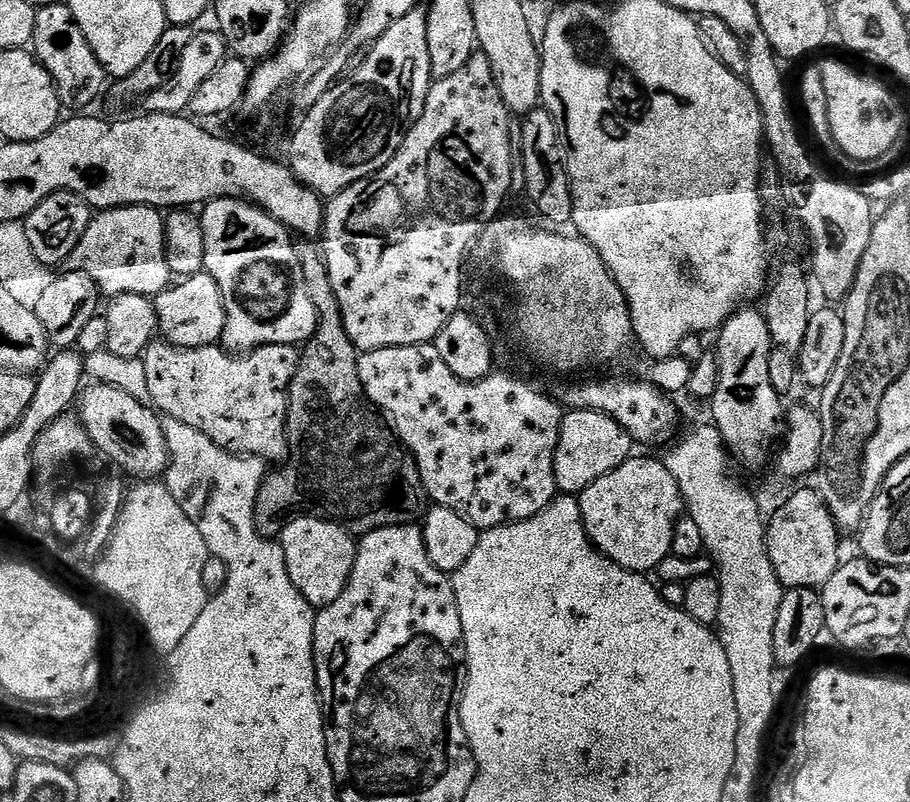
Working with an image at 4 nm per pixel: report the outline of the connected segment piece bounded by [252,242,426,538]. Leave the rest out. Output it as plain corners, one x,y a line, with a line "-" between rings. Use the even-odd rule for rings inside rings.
301,243
298,251
306,294
310,294
310,302
314,302
317,329
303,345
303,359
288,388
287,457
277,467
281,467
277,472
269,471
265,475
252,521
256,524
256,531
269,538
281,531
289,514
296,513
333,520
353,534
373,532
376,528
385,528
391,524
413,523
421,515
420,503
426,500
420,472
416,469
415,460
401,447
387,423
379,415
368,416
369,409
356,401
362,396
356,365
358,349
352,345
344,329
338,298
334,294
334,286
330,286
330,274
324,257
308,244
311,243

